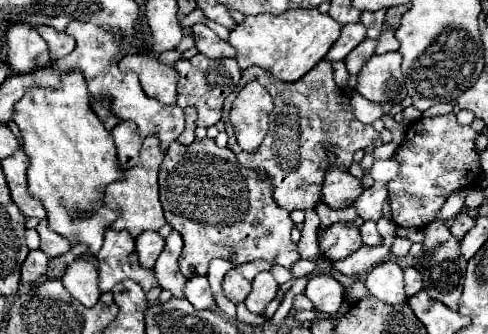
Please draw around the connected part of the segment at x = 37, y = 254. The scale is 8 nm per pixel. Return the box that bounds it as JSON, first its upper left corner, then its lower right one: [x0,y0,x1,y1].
[22,251,48,287]

